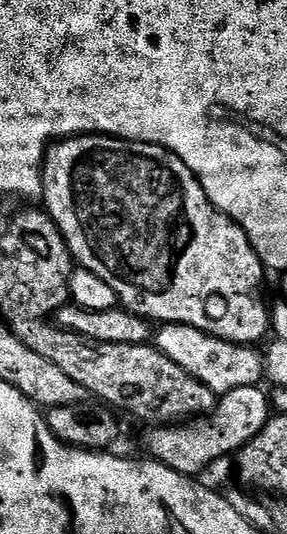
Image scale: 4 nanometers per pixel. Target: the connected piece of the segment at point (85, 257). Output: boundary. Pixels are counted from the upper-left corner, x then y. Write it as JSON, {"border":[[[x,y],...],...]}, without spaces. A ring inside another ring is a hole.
{"border":[[[77,134],[74,138],[60,138],[48,145],[43,158],[43,192],[42,205],[46,213],[63,233],[63,239],[71,250],[71,257],[80,267],[93,272],[113,288],[118,298],[118,305],[124,310],[131,310],[155,324],[179,322],[182,326],[197,328],[214,338],[226,342],[236,342],[242,346],[259,344],[271,330],[271,311],[268,303],[263,303],[263,274],[265,267],[257,256],[247,233],[227,214],[221,213],[207,198],[199,179],[173,152],[148,142],[134,142],[124,138],[114,138],[108,134]]]}

